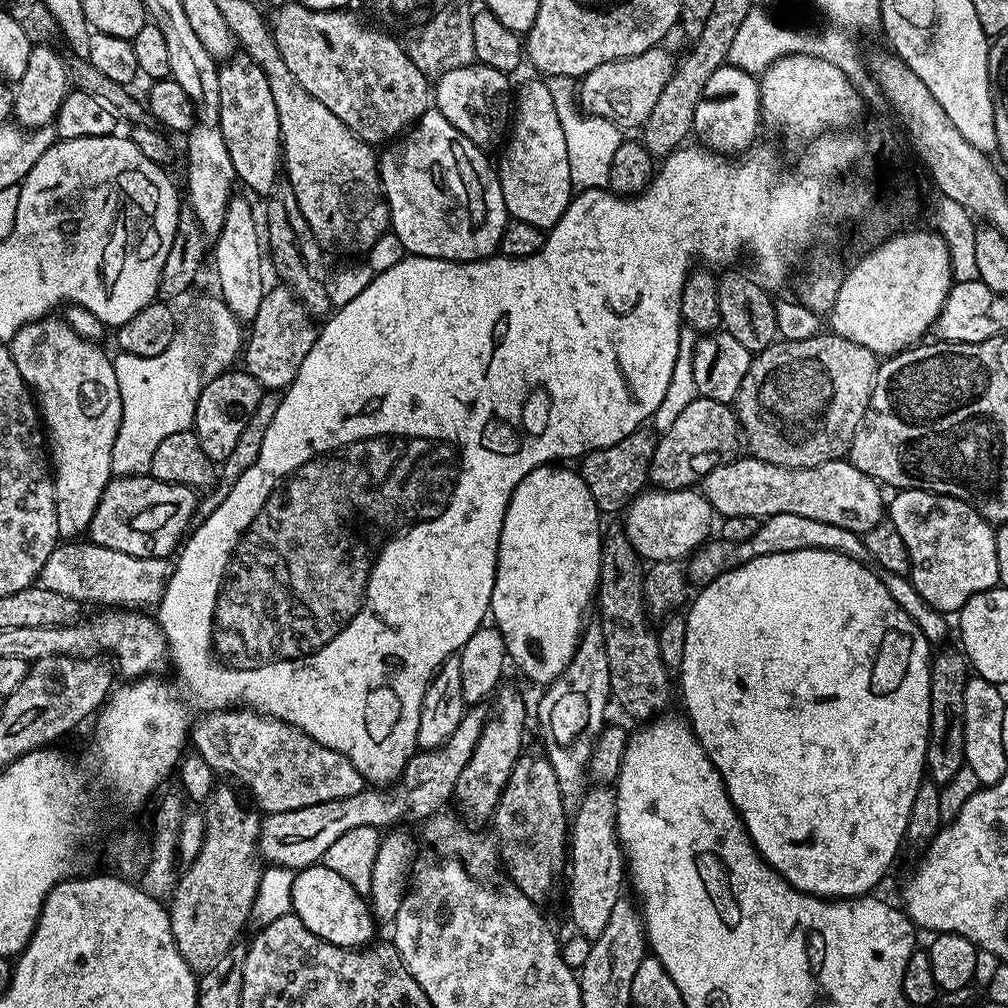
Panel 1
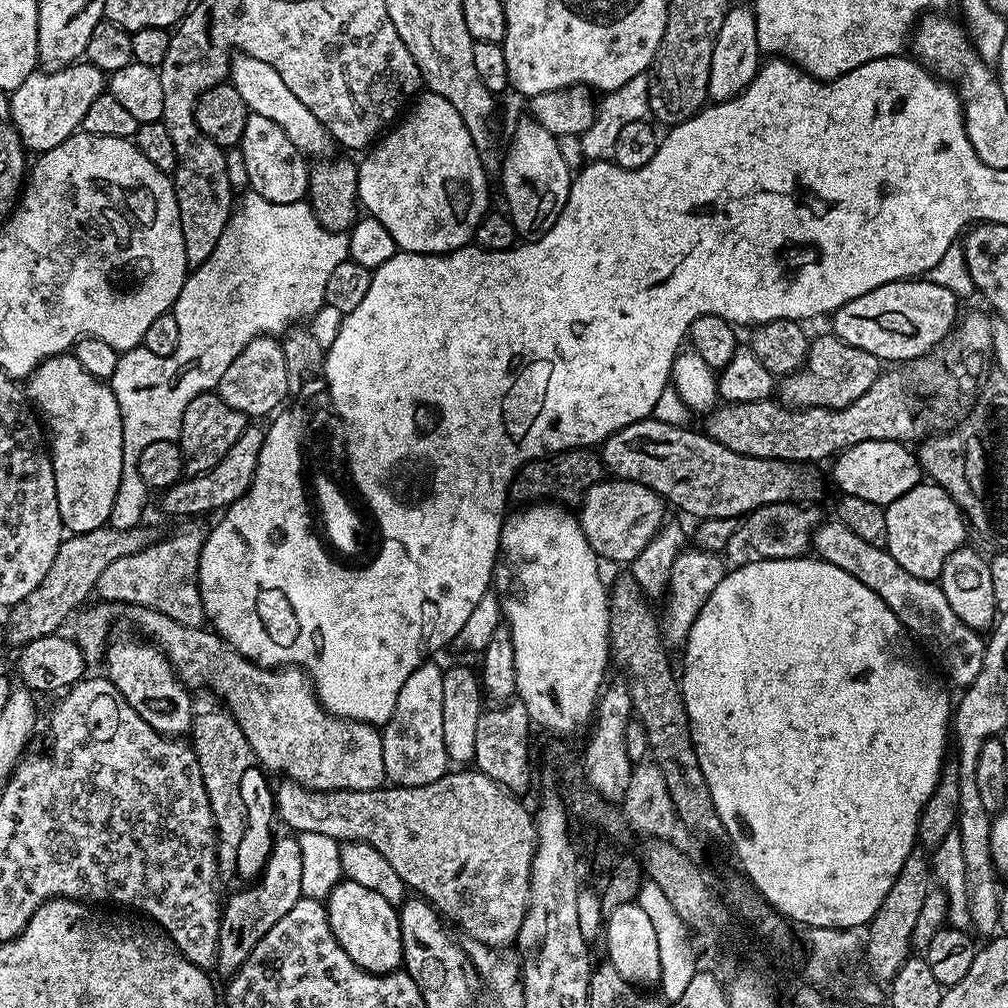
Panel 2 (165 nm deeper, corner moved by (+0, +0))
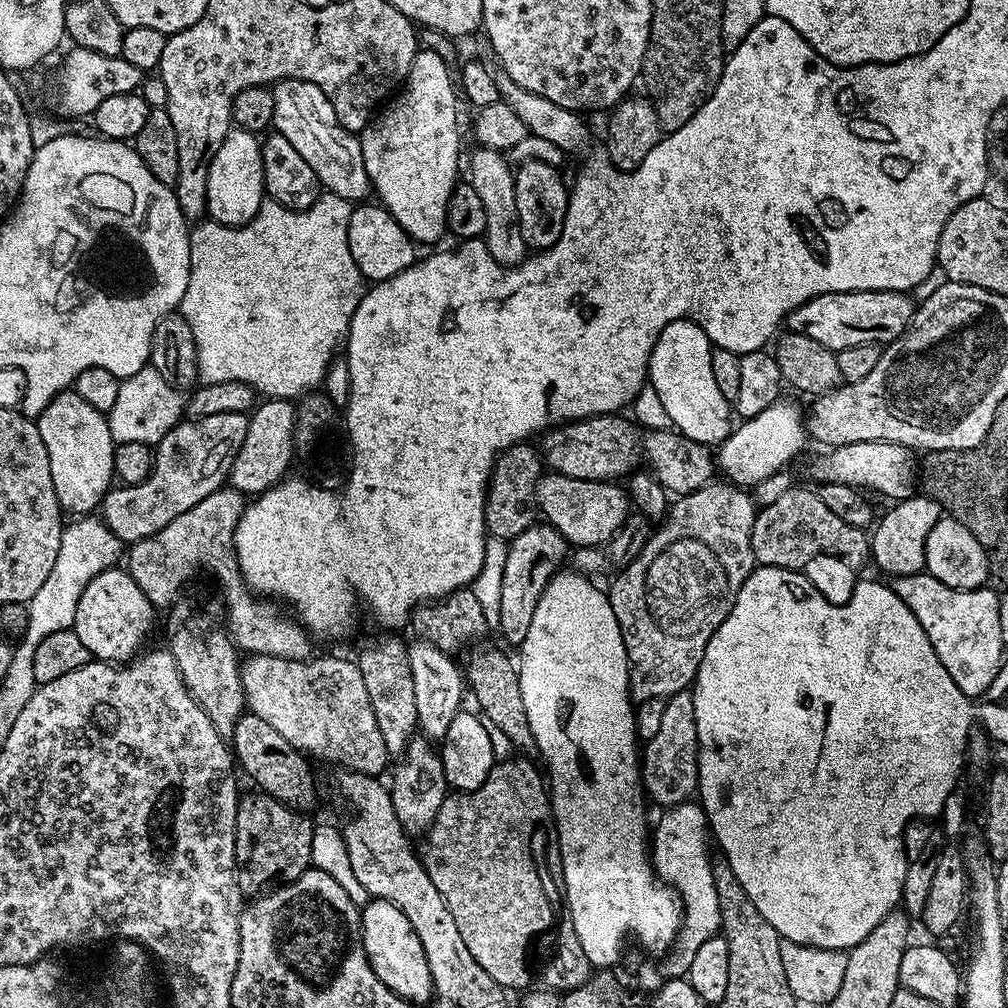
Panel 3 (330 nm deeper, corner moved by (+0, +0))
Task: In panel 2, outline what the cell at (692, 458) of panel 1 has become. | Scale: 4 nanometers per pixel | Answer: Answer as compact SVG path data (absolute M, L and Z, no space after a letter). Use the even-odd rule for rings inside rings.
M972 312L968 317L961 319L957 323L954 331L949 335L948 339L944 341L943 345L931 352L927 352L924 356L919 356L917 360L906 360L897 363L889 370L881 371L880 377L874 382L874 386L870 386L870 390L866 390L866 394L862 394L862 398L858 398L858 402L850 402L850 406L845 408L830 409L830 408L802 408L799 406L787 406L783 408L780 404L775 404L775 399L769 398L766 400L759 400L758 402L742 402L741 404L729 404L727 402L721 403L719 406L712 408L707 413L708 428L706 427L706 435L711 440L717 440L722 446L726 446L730 450L734 450L738 454L746 454L754 458L766 458L767 460L787 460L789 462L812 462L808 460L824 460L835 457L837 454L844 451L845 448L850 448L856 443L870 442L872 439L878 440L896 440L901 442L915 442L923 441L929 436L943 434L945 432L953 431L963 421L964 417L972 411L976 400L976 380L980 380L984 376L984 371L990 368L990 357L992 355L992 322L986 315L983 316L980 312Z

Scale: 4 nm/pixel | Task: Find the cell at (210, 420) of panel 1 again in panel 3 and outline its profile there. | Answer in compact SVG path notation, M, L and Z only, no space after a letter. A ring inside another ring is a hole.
M227 412L226 414L210 414L197 420L181 419L155 445L152 473L142 482L113 487L106 495L102 505L102 519L104 525L122 542L135 542L142 538L150 538L162 530L178 514L186 514L190 506L198 506L202 498L220 491L225 487L228 471L242 446L242 438L246 438L248 416L243 412Z

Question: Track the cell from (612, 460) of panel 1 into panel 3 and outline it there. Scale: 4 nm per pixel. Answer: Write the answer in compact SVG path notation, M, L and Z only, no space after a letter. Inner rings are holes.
M528 442L511 444L496 457L488 478L488 493L484 496L484 527L488 536L510 541L537 523L536 487L546 465L541 453L530 445Z

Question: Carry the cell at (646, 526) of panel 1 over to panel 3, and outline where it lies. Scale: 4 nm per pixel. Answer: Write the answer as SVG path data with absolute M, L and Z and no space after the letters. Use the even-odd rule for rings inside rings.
M549 471L541 475L536 487L536 506L539 515L553 528L557 528L569 545L600 548L611 541L630 516L630 497L618 485L602 480L572 480L558 472Z

